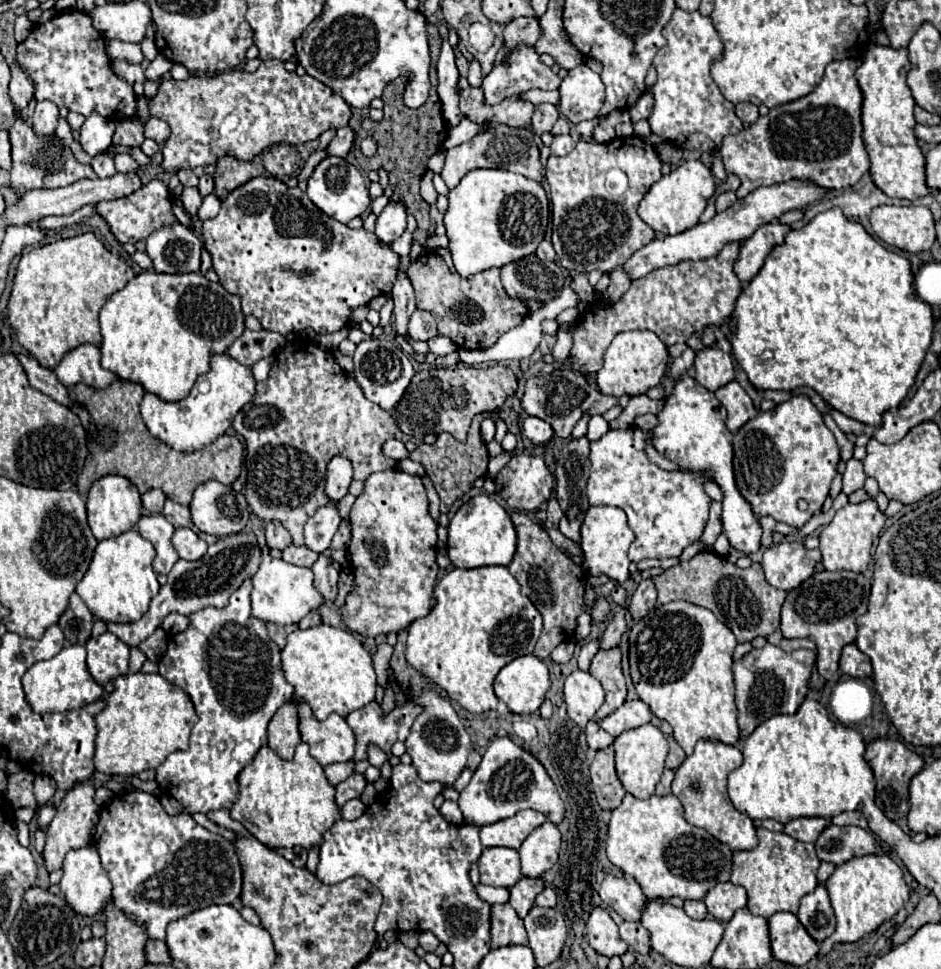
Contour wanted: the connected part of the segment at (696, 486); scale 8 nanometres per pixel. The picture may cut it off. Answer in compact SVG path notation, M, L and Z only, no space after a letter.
M628 426L624 430L608 430L600 440L590 442L590 476L588 476L588 502L590 506L618 506L628 516L628 526L636 534L634 544L630 546L630 560L640 562L646 558L674 558L680 556L682 550L696 542L708 520L710 510L710 496L704 490L704 482L712 480L706 472L700 470L676 470L668 472L652 464L646 456L646 440L654 436L648 430L642 430L638 426Z

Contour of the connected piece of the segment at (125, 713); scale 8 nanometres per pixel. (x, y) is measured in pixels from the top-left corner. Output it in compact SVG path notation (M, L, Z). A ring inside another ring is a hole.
M144 672L118 676L114 680L114 692L106 694L106 708L98 714L98 720L96 720L98 736L96 736L94 766L98 772L110 774L110 776L116 776L116 774L134 776L134 774L140 774L142 770L158 768L168 754L188 748L190 730L196 722L198 722L198 714L194 710L190 696L182 688L170 684L164 676L144 674Z

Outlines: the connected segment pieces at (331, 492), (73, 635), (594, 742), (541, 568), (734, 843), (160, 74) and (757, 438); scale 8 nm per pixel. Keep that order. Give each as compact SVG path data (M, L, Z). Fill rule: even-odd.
M334 458L330 460L328 464L328 470L326 470L326 498L328 500L340 500L348 494L348 486L352 482L352 468L350 468L350 462L348 460L342 460L342 458Z
M74 592L70 596L70 604L68 604L66 612L58 620L58 626L62 628L62 632L64 632L68 642L72 642L72 644L86 644L86 640L90 638L92 624L94 624L92 612L82 602L82 598Z
M590 722L586 726L586 740L588 740L588 746L592 750L602 750L602 748L608 748L614 742L614 736L610 736L608 732L604 732L598 726L598 722Z
M512 512L510 518L518 534L518 546L508 568L520 582L522 592L532 600L532 604L540 610L544 618L544 630L540 642L536 644L534 656L548 658L560 642L572 638L576 628L576 616L588 610L584 606L584 570L550 542L546 530L542 530L540 524L534 524L522 512Z
M700 740L694 748L694 754L688 756L676 770L676 778L672 782L672 794L682 802L686 822L704 828L732 852L754 850L758 844L752 820L738 812L726 794L726 778L740 764L742 752L736 746L728 746L716 740Z
M156 56L150 62L148 70L146 70L146 78L152 80L152 82L158 82L158 80L162 80L170 72L170 68L172 68L172 62L170 60L166 60L164 56Z
M800 394L788 402L778 404L770 412L760 412L756 418L748 420L736 434L734 434L734 478L740 494L752 506L752 512L762 516L772 516L778 522L784 522L792 528L802 528L824 504L832 478L836 476L836 466L840 462L838 444L834 434L824 426L822 414L810 402L808 396ZM798 500L808 502L808 510L798 510Z

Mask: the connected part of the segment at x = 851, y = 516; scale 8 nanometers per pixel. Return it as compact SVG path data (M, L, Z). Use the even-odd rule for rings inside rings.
M866 500L860 504L846 504L836 512L832 522L820 532L820 554L826 570L850 570L850 572L866 572L870 562L870 550L874 538L878 538L884 528L886 516L878 510L874 500Z

